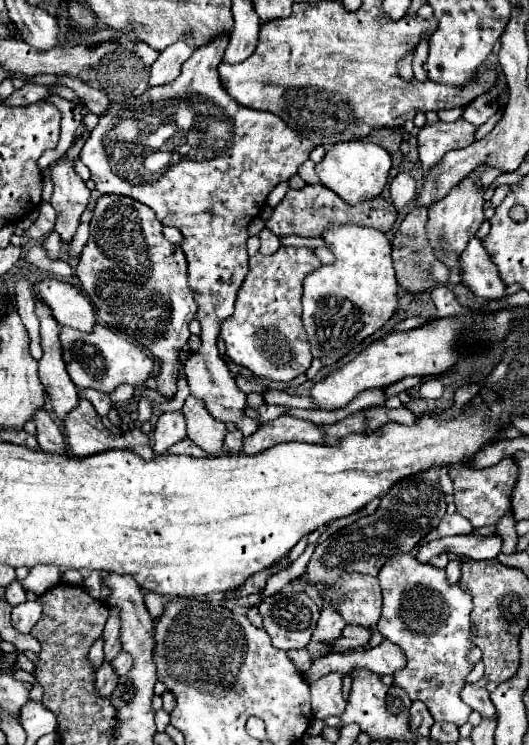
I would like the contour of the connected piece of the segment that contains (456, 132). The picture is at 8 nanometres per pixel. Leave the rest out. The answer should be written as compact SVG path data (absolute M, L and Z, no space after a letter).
M457 119L455 123L435 123L421 127L417 139L419 139L419 161L423 167L423 175L429 175L433 167L441 163L445 153L463 149L473 143L475 127L467 121Z

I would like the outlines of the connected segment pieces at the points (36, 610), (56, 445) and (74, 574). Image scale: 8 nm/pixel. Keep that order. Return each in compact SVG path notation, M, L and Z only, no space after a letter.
M37 597L35 601L25 601L25 603L19 603L17 607L13 607L11 621L19 633L29 633L31 627L39 621L41 613L43 613L43 603Z
M37 409L33 415L33 423L37 427L37 441L43 451L49 453L65 453L65 441L59 427L53 423L45 409Z
M73 569L63 571L61 581L63 581L65 585L73 585L73 587L85 587L85 585L83 585L83 575L81 575L79 571L73 571Z

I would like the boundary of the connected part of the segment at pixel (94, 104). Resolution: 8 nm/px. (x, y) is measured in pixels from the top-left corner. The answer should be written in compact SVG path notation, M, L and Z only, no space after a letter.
M38 75L29 78L28 82L40 85L67 85L67 87L71 87L71 89L83 99L83 103L89 107L89 111L93 111L93 113L97 113L97 115L105 113L105 109L107 109L109 103L111 103L107 95L103 95L99 89L93 89L89 83L85 83L85 81L79 79L79 77L69 77L69 75L62 77L55 75Z

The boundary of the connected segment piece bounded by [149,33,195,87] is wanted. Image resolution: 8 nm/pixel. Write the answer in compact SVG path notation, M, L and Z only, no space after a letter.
M189 33L185 37L181 37L177 43L169 45L167 49L161 51L159 59L151 65L151 77L149 77L151 87L165 85L165 83L169 83L169 81L179 77L183 61L195 51L195 47L191 47L187 43L187 37L189 37Z

